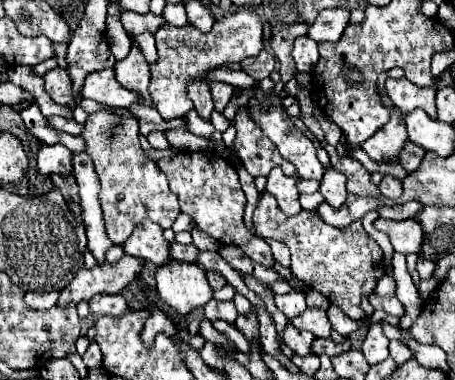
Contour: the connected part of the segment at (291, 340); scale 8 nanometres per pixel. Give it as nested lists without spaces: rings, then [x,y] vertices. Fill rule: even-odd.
[[[288,324],[286,330],[284,330],[284,334],[282,334],[282,340],[284,340],[298,356],[308,356],[308,354],[312,354],[310,346],[312,346],[312,342],[314,342],[314,334],[310,334],[310,332],[296,330],[294,326]]]

